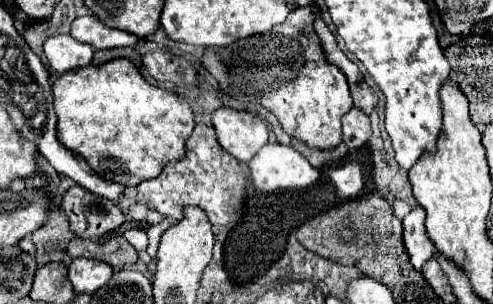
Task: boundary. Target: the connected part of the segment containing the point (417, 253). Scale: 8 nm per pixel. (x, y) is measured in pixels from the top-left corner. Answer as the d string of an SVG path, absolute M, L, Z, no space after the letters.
M421 206L413 208L403 218L403 244L407 248L409 262L413 264L413 268L417 272L421 272L425 262L429 262L433 258L433 254L435 254L435 246L427 238L423 222L425 222L425 212L421 210Z

